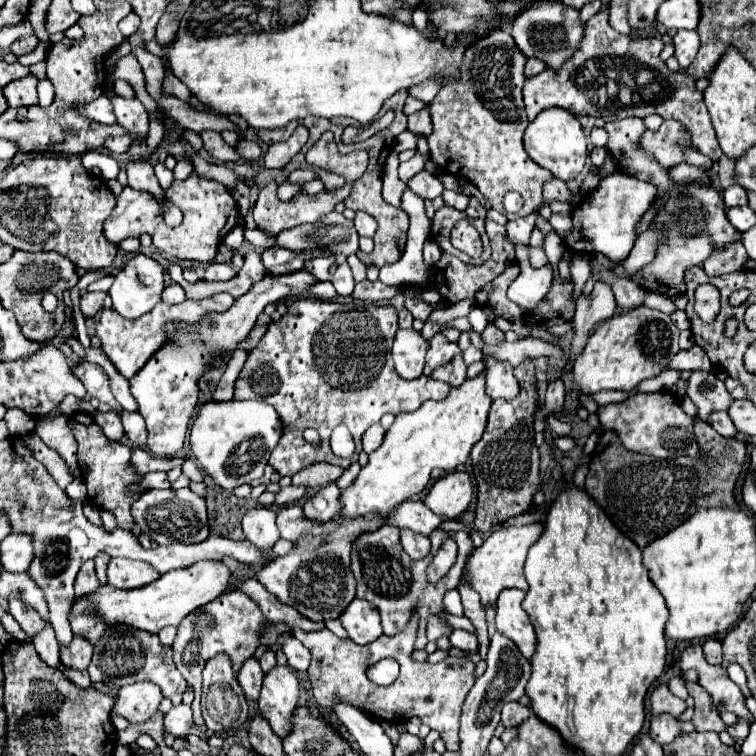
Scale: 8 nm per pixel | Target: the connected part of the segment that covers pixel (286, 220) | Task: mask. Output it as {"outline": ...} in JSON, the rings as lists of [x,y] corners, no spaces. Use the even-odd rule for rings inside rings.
{"outline":[[[348,181],[344,187],[340,189],[334,189],[334,191],[322,191],[322,193],[316,193],[316,195],[304,195],[304,193],[298,193],[294,195],[290,201],[280,201],[278,195],[276,195],[276,189],[278,189],[278,183],[268,183],[260,195],[258,195],[258,201],[254,205],[254,221],[256,225],[262,229],[262,231],[268,231],[268,233],[280,233],[288,227],[296,227],[300,223],[316,223],[316,219],[320,219],[320,215],[326,215],[328,211],[334,209],[334,205],[338,201],[344,201],[348,195],[350,195],[350,189],[348,187]]]}

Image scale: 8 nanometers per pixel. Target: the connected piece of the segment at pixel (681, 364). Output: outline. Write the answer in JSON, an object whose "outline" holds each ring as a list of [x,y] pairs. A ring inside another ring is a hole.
{"outline":[[[692,347],[688,351],[680,351],[668,365],[668,369],[676,369],[676,371],[694,371],[694,369],[702,369],[702,371],[712,371],[712,363],[710,359],[704,355],[702,347]]]}

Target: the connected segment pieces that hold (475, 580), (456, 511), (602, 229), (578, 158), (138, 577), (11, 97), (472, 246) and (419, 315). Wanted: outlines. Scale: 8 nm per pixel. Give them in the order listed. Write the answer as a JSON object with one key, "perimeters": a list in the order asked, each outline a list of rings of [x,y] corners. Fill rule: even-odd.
{"perimeters":[[[[532,523],[532,525],[522,525],[522,527],[498,527],[484,543],[478,547],[468,563],[466,563],[466,575],[474,591],[480,593],[482,605],[494,605],[500,591],[508,587],[518,587],[518,589],[528,589],[528,583],[524,579],[524,561],[528,549],[540,539],[544,531],[542,523]]],[[[454,471],[440,477],[432,485],[428,497],[424,499],[424,503],[432,511],[436,511],[436,515],[444,517],[460,515],[462,511],[468,509],[470,501],[472,501],[472,481],[466,471]]],[[[612,173],[600,181],[600,185],[590,191],[584,201],[572,211],[572,231],[564,237],[566,249],[574,253],[602,253],[612,263],[622,261],[634,247],[636,225],[642,215],[652,207],[656,197],[656,187],[652,183],[644,183],[632,179],[624,173]]],[[[560,107],[542,111],[528,125],[528,129],[524,133],[524,147],[532,161],[536,161],[540,167],[548,169],[556,179],[562,179],[562,181],[578,177],[580,171],[584,169],[586,157],[588,157],[588,143],[586,143],[586,135],[582,131],[580,121],[574,115],[560,111]]],[[[116,557],[116,559],[110,559],[110,565],[108,565],[108,585],[116,589],[144,587],[156,581],[158,577],[160,573],[154,567],[148,567],[148,563],[140,563],[134,559]]],[[[28,75],[28,79],[18,79],[12,81],[4,87],[4,97],[10,107],[30,107],[38,103],[38,93],[36,93],[38,79],[34,75]]],[[[466,219],[456,223],[456,227],[452,229],[452,245],[456,249],[464,251],[470,257],[480,257],[482,255],[480,235],[478,235],[478,231]]],[[[414,301],[406,303],[406,309],[414,315],[414,319],[422,319],[422,321],[426,321],[428,315],[430,315],[430,311],[432,311],[426,303],[414,303]]]]}

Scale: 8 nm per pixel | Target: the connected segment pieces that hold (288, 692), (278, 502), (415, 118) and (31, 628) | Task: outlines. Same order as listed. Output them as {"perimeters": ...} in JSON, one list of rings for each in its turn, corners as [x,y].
{"perimeters":[[[[276,665],[264,677],[262,693],[258,699],[260,715],[268,719],[272,731],[284,739],[292,729],[292,715],[298,705],[298,677],[290,667]]],[[[294,485],[284,487],[284,489],[280,489],[280,491],[276,493],[274,505],[276,505],[276,507],[286,507],[286,505],[292,505],[292,503],[300,501],[300,499],[304,497],[304,493],[306,493],[306,489],[304,489],[304,487],[294,487]]],[[[426,107],[408,115],[408,131],[416,133],[416,135],[422,135],[422,137],[432,133],[432,123],[430,123],[430,115],[428,115]]],[[[10,597],[10,599],[8,599],[8,605],[10,605],[12,617],[18,621],[18,625],[22,627],[22,631],[24,631],[28,637],[36,635],[36,631],[40,631],[40,627],[44,627],[44,621],[42,621],[42,617],[38,615],[38,611],[32,611],[32,607],[28,607],[22,599]]]]}

